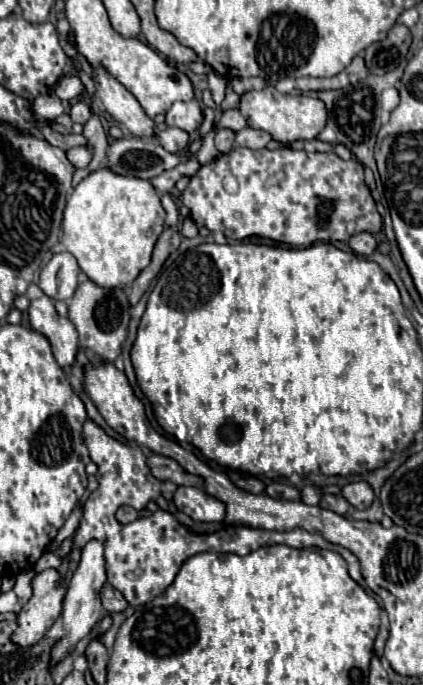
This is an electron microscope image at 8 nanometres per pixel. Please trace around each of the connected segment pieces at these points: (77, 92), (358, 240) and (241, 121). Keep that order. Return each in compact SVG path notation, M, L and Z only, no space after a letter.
M66 73L60 77L58 85L56 85L56 95L62 99L62 101L70 101L70 99L76 99L84 93L84 85L80 81L78 75L72 75L72 73Z
M358 233L350 237L348 245L358 253L358 255L372 255L376 251L376 239L370 233Z
M228 109L228 111L222 115L222 119L220 119L218 125L220 125L220 127L228 127L228 129L232 129L232 131L240 131L240 129L246 127L246 119L242 117L242 113L240 113L238 109Z

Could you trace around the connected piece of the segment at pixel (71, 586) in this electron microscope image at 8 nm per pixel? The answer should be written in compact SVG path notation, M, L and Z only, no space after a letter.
M88 541L86 547L82 549L82 559L78 565L78 571L74 573L74 577L68 583L64 601L62 601L62 629L64 629L64 637L60 637L54 645L52 645L52 663L62 661L72 645L76 645L80 639L84 639L92 627L102 619L102 603L100 603L100 589L106 583L106 573L104 573L104 557L102 557L102 543L100 541Z

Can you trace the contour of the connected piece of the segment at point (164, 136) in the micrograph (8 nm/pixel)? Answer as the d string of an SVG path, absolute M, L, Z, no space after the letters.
M176 127L158 131L156 137L158 137L158 141L162 141L162 147L164 147L166 151L170 151L170 153L180 153L180 151L184 151L184 149L188 147L188 143L190 143L188 133L186 133L184 129L176 129Z

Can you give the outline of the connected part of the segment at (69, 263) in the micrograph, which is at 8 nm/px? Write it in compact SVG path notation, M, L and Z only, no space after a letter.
M56 253L40 271L38 287L50 297L66 301L74 295L78 285L78 263L72 253Z

